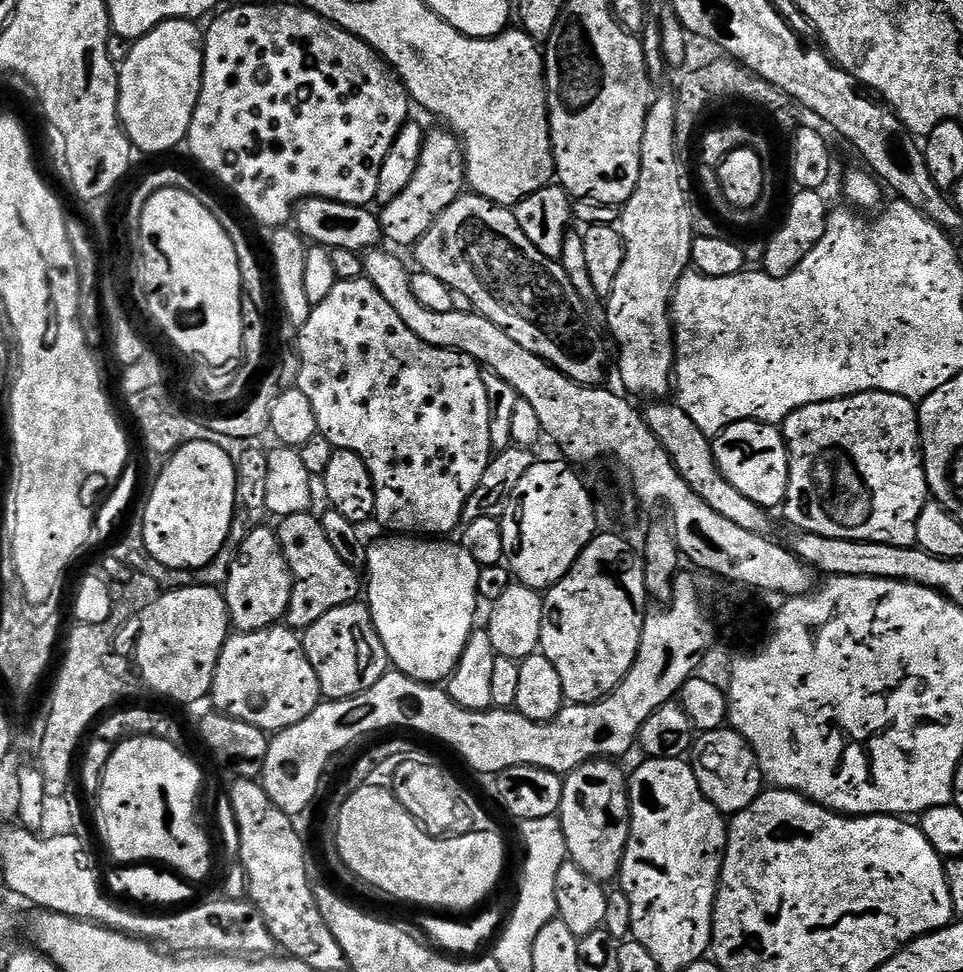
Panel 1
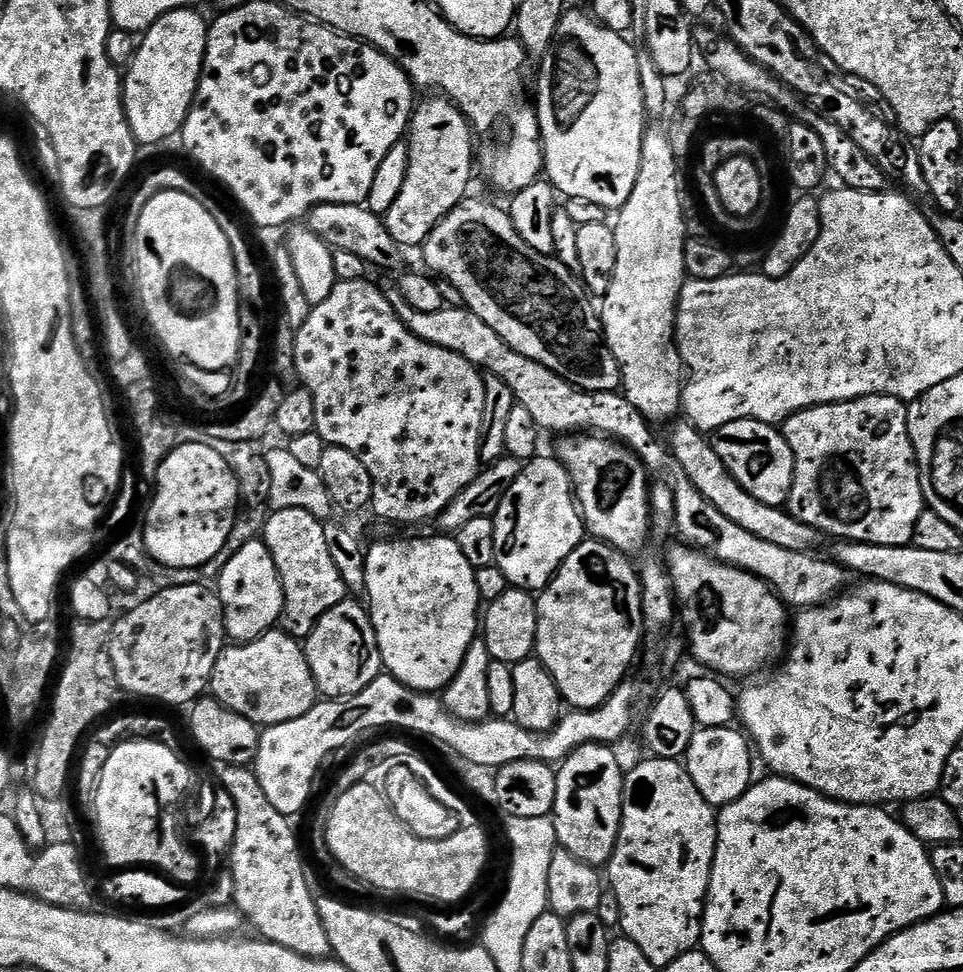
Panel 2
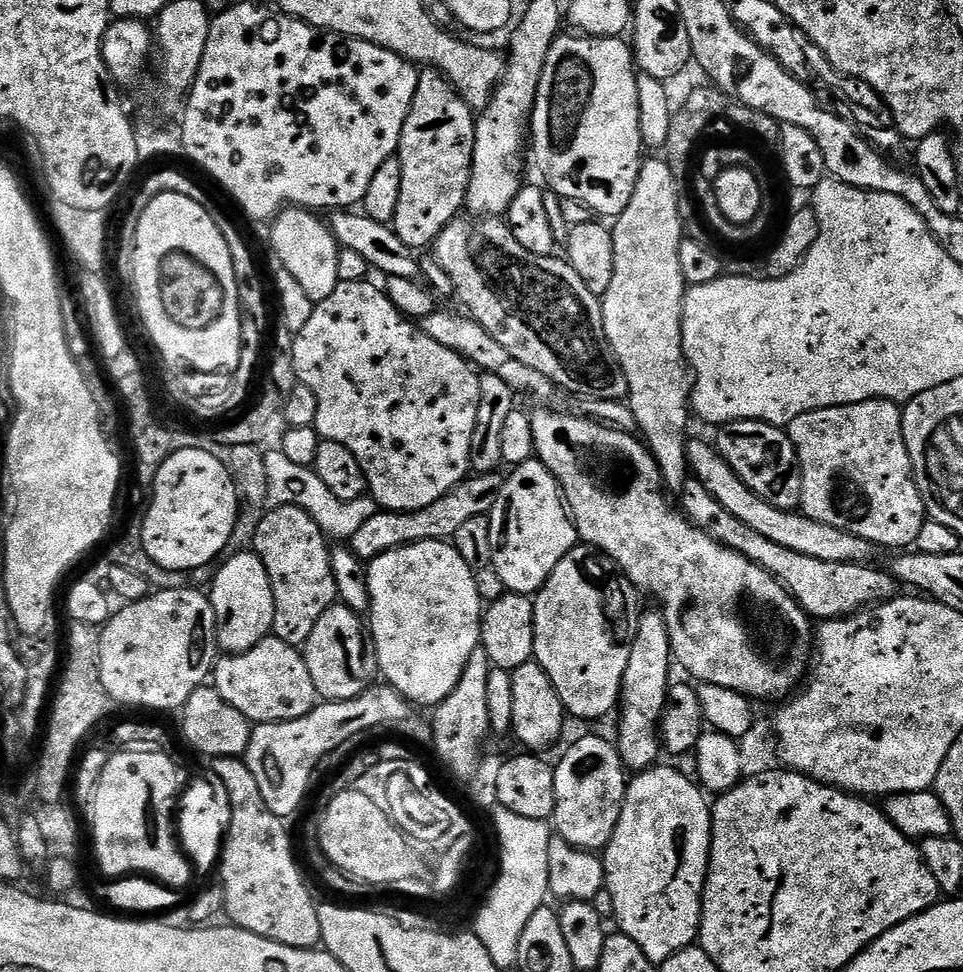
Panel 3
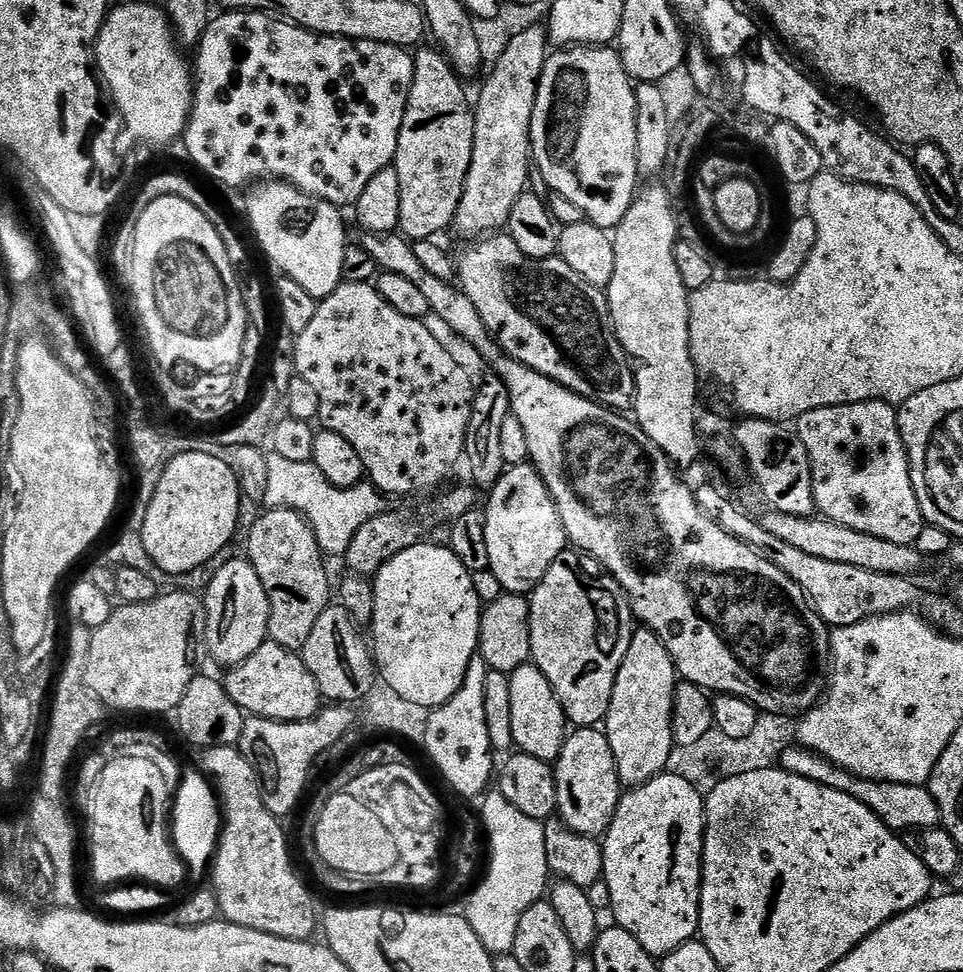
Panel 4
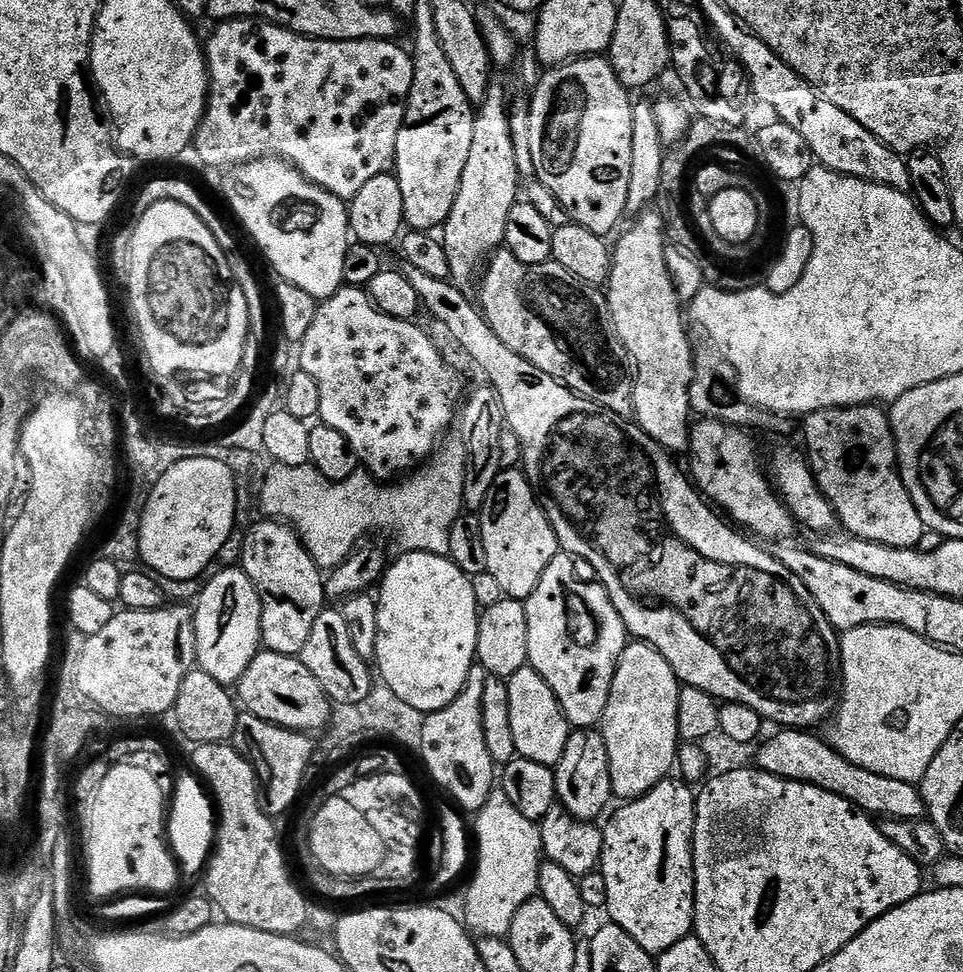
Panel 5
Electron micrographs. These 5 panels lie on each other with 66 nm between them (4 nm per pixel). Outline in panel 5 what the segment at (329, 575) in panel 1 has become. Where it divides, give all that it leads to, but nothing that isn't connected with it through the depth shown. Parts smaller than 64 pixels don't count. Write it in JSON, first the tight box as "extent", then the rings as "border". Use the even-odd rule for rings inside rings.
{"extent":[239,518,326,656],"border":[[[260,518],[255,521],[244,532],[244,545],[242,546],[242,554],[240,555],[239,567],[244,569],[246,578],[250,578],[250,582],[254,586],[254,590],[260,599],[260,643],[269,652],[277,652],[278,654],[286,654],[287,656],[299,656],[300,651],[306,646],[306,638],[310,638],[310,630],[314,630],[314,622],[318,618],[320,612],[325,611],[326,601],[324,599],[324,578],[325,573],[314,562],[314,558],[304,549],[304,543],[298,539],[296,531],[289,525],[271,518]]]}

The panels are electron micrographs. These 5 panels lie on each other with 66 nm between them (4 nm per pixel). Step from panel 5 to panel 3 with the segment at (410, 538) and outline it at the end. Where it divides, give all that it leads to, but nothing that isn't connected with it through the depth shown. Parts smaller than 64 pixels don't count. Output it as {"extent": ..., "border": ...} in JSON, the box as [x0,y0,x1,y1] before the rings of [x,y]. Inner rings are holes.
{"extent":[263,450,378,542],"border":[[[279,450],[263,453],[266,464],[267,481],[269,482],[269,496],[267,503],[272,506],[289,504],[295,508],[306,510],[314,522],[323,530],[325,537],[331,538],[336,542],[347,541],[366,522],[366,518],[373,516],[378,510],[378,505],[371,498],[361,498],[358,500],[343,500],[334,498],[330,494],[330,489],[326,487],[326,482],[318,478],[318,474],[306,466],[298,466],[286,458],[286,454]]]}

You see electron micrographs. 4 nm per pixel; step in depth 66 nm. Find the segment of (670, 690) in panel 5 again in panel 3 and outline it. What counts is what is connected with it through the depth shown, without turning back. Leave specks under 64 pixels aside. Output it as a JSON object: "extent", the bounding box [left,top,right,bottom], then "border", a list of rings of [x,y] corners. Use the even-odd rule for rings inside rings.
{"extent":[614,610,672,773],"border":[[[659,610],[641,611],[639,618],[639,630],[636,631],[634,642],[630,646],[630,662],[626,662],[626,674],[622,678],[622,686],[620,687],[620,698],[618,701],[618,717],[620,716],[620,729],[617,730],[616,736],[614,735],[614,743],[617,748],[620,749],[620,757],[624,759],[625,769],[631,770],[633,773],[643,772],[644,769],[653,767],[657,763],[656,760],[659,756],[662,756],[662,745],[660,743],[660,729],[658,727],[660,723],[660,716],[664,713],[664,703],[666,702],[666,694],[668,693],[668,685],[670,683],[670,677],[668,677],[668,660],[670,664],[670,657],[672,656],[672,648],[669,646],[669,632],[668,627],[665,624],[665,618],[663,613]]]}

